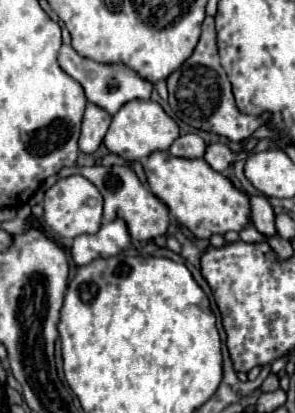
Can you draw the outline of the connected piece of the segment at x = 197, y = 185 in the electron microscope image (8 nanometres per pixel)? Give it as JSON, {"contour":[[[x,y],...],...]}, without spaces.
{"contour":[[[154,151],[144,159],[142,167],[152,193],[160,197],[170,207],[176,221],[188,227],[196,237],[210,239],[214,233],[224,235],[226,231],[240,231],[250,223],[248,197],[222,173],[216,173],[204,159],[180,159],[172,157],[168,151]]]}

